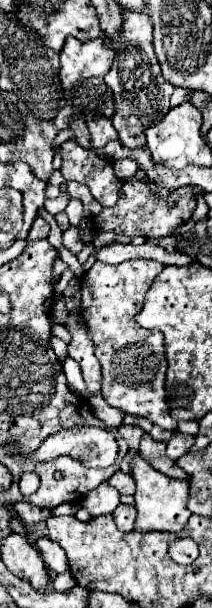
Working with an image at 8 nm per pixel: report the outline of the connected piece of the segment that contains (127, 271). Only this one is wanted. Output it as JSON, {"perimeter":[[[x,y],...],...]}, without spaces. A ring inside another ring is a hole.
{"perimeter":[[[132,259],[120,265],[96,261],[94,267],[82,275],[80,313],[102,365],[102,395],[108,405],[130,415],[146,417],[166,431],[176,431],[178,421],[170,417],[164,393],[166,357],[162,333],[142,329],[134,319],[134,315],[144,307],[146,291],[162,269],[164,265],[152,259]]]}

